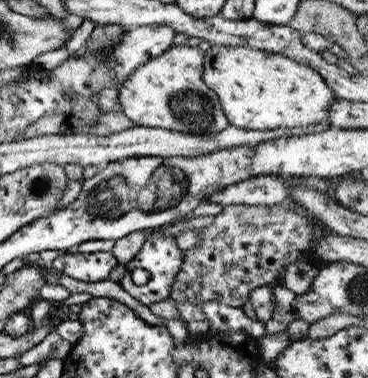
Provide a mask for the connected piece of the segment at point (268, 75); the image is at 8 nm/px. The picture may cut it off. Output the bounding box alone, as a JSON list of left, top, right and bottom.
[201,44,338,131]

